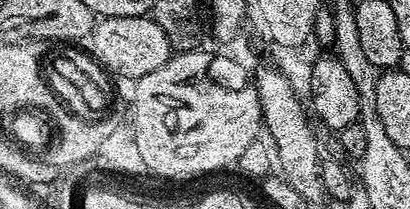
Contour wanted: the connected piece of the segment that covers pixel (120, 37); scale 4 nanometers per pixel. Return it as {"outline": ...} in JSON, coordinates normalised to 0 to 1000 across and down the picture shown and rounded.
{"outline":[[[366,77],[244,86],[217,182],[229,278],[268,349],[332,388],[388,330],[422,263],[415,201],[383,105]]]}

